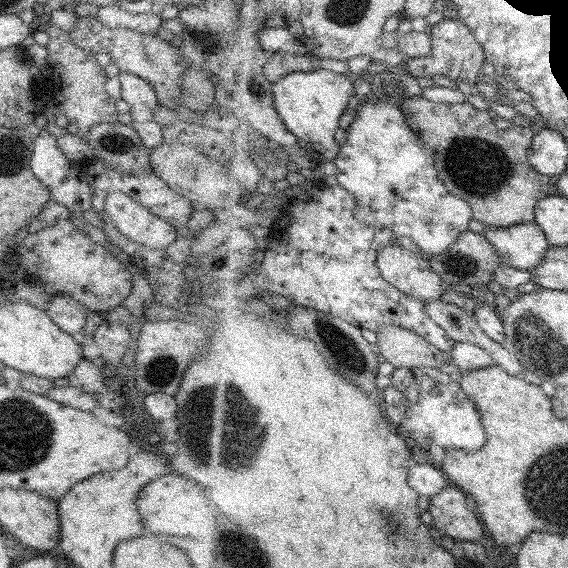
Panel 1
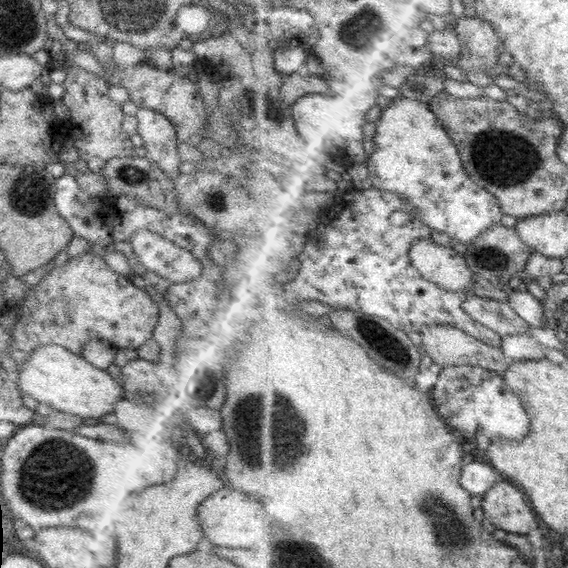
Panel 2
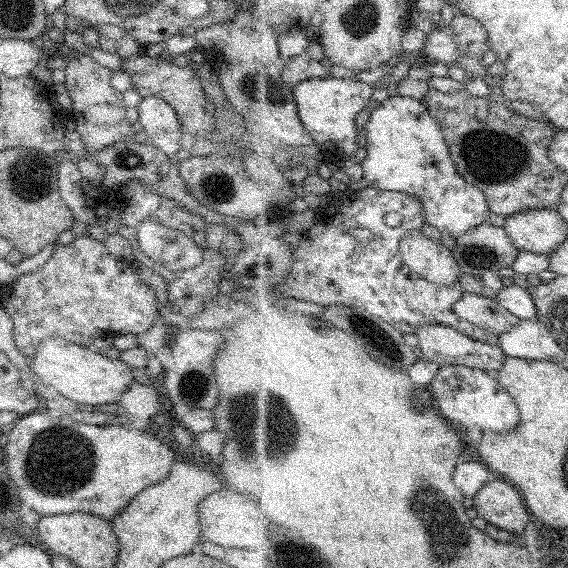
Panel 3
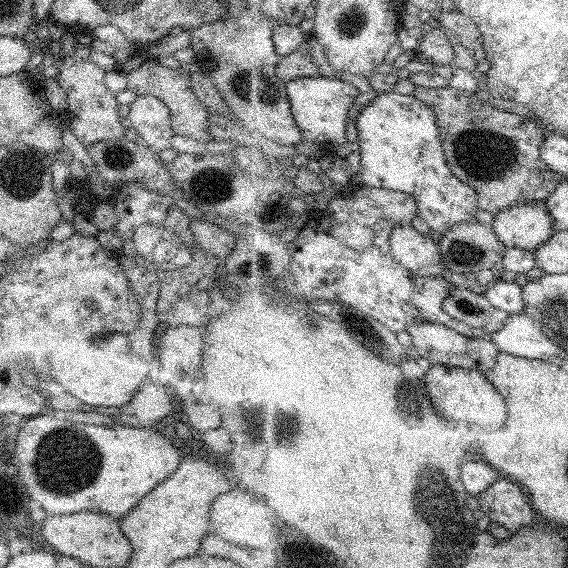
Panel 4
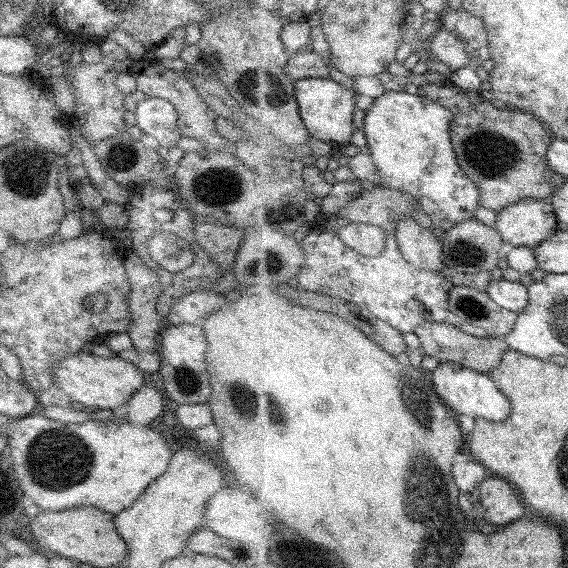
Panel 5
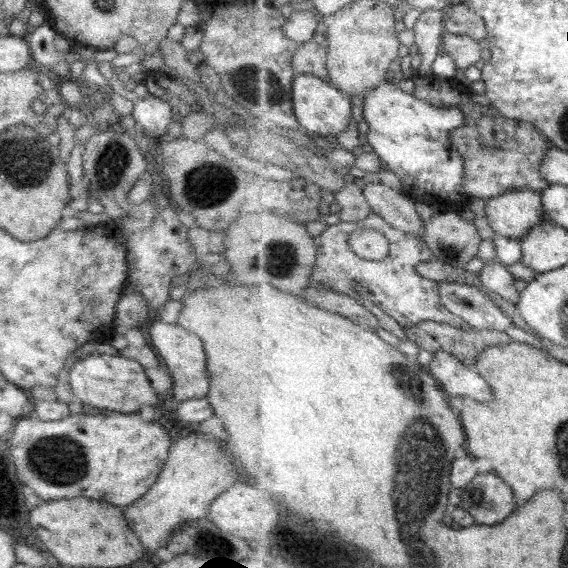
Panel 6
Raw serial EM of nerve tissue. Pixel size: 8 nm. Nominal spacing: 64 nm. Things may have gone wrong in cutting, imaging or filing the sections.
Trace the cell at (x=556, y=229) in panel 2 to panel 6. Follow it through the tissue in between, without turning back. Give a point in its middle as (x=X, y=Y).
(x=514, y=213)

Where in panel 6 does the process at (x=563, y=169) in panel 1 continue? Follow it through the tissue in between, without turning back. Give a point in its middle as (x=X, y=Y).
(x=560, y=168)

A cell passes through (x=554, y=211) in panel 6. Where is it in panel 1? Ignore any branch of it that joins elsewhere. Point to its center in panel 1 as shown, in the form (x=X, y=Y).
(x=561, y=221)

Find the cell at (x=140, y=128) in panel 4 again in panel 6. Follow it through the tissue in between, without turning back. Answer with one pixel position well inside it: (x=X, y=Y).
(x=152, y=115)

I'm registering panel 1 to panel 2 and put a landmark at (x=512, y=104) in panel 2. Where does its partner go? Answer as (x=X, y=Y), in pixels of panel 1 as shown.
(x=484, y=110)

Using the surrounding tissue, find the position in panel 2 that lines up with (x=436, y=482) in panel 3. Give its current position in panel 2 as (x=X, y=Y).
(x=441, y=482)

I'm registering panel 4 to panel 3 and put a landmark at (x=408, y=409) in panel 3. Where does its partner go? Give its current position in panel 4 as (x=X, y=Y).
(x=400, y=411)

